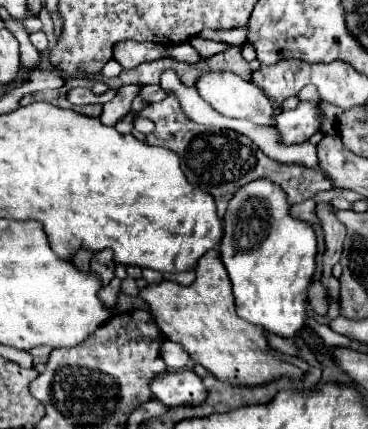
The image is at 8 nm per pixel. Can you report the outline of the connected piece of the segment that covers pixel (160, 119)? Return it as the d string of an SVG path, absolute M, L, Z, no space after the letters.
M167 96L159 104L147 104L141 112L137 112L137 116L145 116L155 122L157 130L153 130L151 136L147 136L147 144L169 148L181 158L181 170L185 172L187 180L193 186L197 186L199 190L203 190L215 198L219 218L223 218L225 208L227 208L229 200L235 196L235 192L239 188L243 188L245 184L259 180L259 178L267 178L273 184L281 186L289 204L303 202L303 200L311 198L315 192L331 188L331 184L319 172L307 170L297 164L293 164L293 166L279 164L279 162L267 158L247 136L243 136L235 130L205 128L205 126L191 122L181 112L175 96Z

